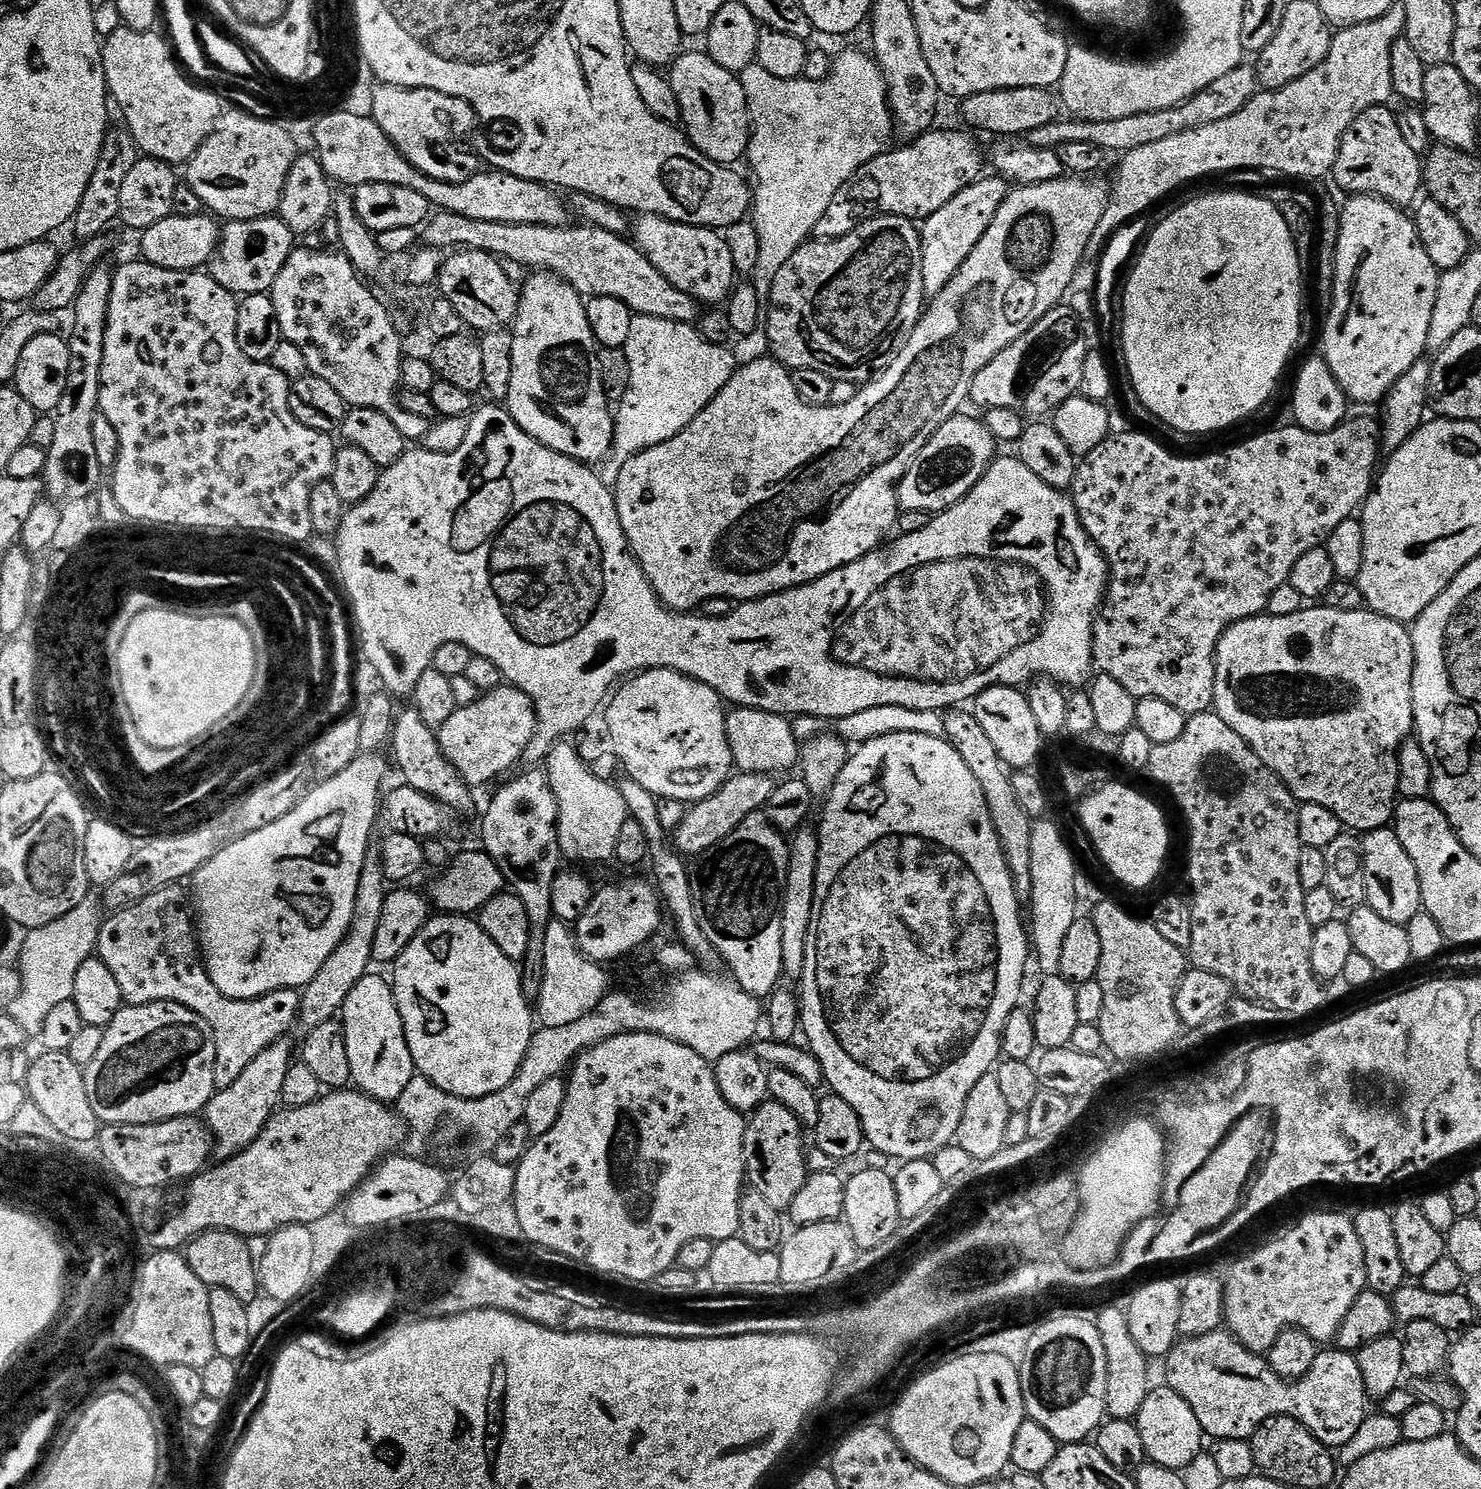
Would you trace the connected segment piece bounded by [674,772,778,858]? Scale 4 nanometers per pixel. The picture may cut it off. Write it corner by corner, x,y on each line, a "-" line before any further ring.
740,772
728,777
728,780
710,798
695,801
685,811
682,822
674,830
674,847
677,852
688,858
695,858
708,852
718,842
722,842
750,814
761,811
767,805
770,794
774,794
778,780
772,774
758,774
757,772

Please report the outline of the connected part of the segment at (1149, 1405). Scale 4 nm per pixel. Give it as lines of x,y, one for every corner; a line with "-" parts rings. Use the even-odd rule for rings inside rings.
1161,1386
1153,1387
1149,1391
1146,1402
1142,1402
1142,1410
1134,1417
1134,1423
1138,1434
1142,1434
1142,1446
1144,1455
1151,1463
1177,1470
1186,1469
1201,1454
1206,1443
1206,1437
1202,1426
1198,1426
1198,1417
1186,1398
1178,1394
1172,1388

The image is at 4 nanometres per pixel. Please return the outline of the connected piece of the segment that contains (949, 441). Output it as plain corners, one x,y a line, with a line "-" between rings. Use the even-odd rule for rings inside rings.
957,414
950,417
950,419
944,423
943,426
941,426
938,431
936,431
935,434
933,434
933,436
926,442
926,446
922,446
922,450
918,450
918,454
910,462
910,466
906,470
906,474
902,477
902,479
900,479
898,485
898,504
903,511
909,512
910,510
926,510
927,512
931,512
933,514
937,512
944,512
950,506
954,506
962,500
966,494
970,494
970,490
986,474
986,470
992,465
993,460
997,459
998,451
996,452
996,448
998,448
998,441
996,441
996,439
994,439
990,434
990,430
986,427
986,425
984,425
983,419
976,417
975,420
972,416
964,415
965,414

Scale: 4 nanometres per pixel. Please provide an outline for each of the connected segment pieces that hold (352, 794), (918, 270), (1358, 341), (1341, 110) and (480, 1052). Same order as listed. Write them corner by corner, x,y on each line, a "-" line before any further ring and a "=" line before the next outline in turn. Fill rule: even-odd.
365,752
354,758
346,770
338,774
321,779
315,786
309,787
301,800
296,803
296,808
290,810
278,822
270,822
270,826
262,826
262,830
245,832
237,835
235,839
224,845
218,854
210,862
201,866
196,875
191,877
190,885
196,891
194,896
194,920
198,925
198,939
200,951
206,961
206,967
214,986
226,994
226,998
235,1000
256,1000
271,992
277,992
283,988
304,989
322,970
326,958
338,950
342,938
350,930
350,922
354,918
354,896
358,894
358,878
362,878
362,862
368,853
369,844
373,843
372,827
376,824
376,811
382,808
382,792
380,787
384,784
384,775
388,772
388,764
383,760
383,755
375,752
=
875,216
874,219
862,222
854,230
850,230
850,234
846,234
837,240
822,240
801,244
798,251
790,258
790,262
786,262
786,266
782,266
782,270
778,270
778,274
772,283
770,303
772,305
769,308
767,305
766,308
768,347
771,355
779,360
785,368
789,370
794,368
818,370
820,373
829,376
832,381
854,382
861,386
867,384
879,372
885,372
890,366
890,362
894,362
894,358
898,358
902,346
906,346
914,326
919,322
926,307
926,297
922,286
922,250
920,249
919,227
913,221
901,216
=
1353,195
1343,201
1340,210
1340,233
1338,234
1338,246
1336,247
1336,281
1334,282
1334,294
1332,295
1332,307
1327,309
1324,320
1324,352
1322,359
1330,366
1338,386
1342,386
1345,396
1353,405
1376,404
1379,405
1385,394
1398,382
1402,374
1410,369
1421,357
1429,351
1428,335
1430,334
1430,317
1434,315
1434,301
1438,299
1439,270
1430,262
1430,254
1426,254
1426,246
1418,238
1415,219
1408,216
1403,207
1391,204
1389,200
1383,200
1380,196
=
1398,2
1382,18
1374,18
1374,22
1362,22
1358,26
1339,29
1333,35
1330,54
1326,54
1322,66
1314,66
1314,70
1310,70
1310,74
1302,74
1302,78
1298,78
1298,82
1290,82
1290,86
1282,86
1273,92
1257,91
1256,97
1250,102
1246,102
1246,106
1242,106
1242,110
1238,110
1238,114
1234,114
1231,118
1226,118
1222,122
1210,122
1210,126
1198,126
1198,130
1186,130
1186,134
1174,134
1174,138
1162,138
1162,142
1153,142
1151,146
1138,146
1138,150
1123,153
1119,157
1120,165
1116,168
1116,181
1110,184
1108,204
1104,208
1095,239
1100,240
1100,242
1107,241
1117,228
1128,223
1129,220
1135,220
1136,217
1145,215
1151,209
1148,208
1151,204
1158,203
1163,196
1170,195
1175,188
1180,188
1183,184
1190,183
1191,180
1200,180
1203,176
1216,176
1219,172
1240,172
1243,168
1261,168
1264,172
1281,172
1284,176
1297,176
1300,180
1312,180
1311,182
1319,181
1324,178
1324,175
1327,177
1336,164
1340,143
1348,127
1366,110
1387,105
1389,103
1388,99
1393,99
1394,93
1392,79
1390,78
1390,50
1394,50
1394,42
1398,42
1403,37
1405,26
1406,10
1403,3
=
436,914
431,917
426,931
416,935
410,946
402,950
402,954
391,969
390,983
392,993
396,999
398,1010
402,1014
402,1026
406,1034
406,1042
410,1046
410,1054
416,1063
416,1071
425,1076
434,1086
438,1086
443,1092
449,1092
452,1096
460,1096
463,1100
482,1098
486,1094
494,1094
494,1090
502,1090
518,1074
518,1066
522,1066
522,1058
532,1041
534,1031
534,1008
526,997
523,996
522,982
520,981
521,969
517,961
506,958
498,946
486,934
486,930
475,919
466,916
449,916
447,914

